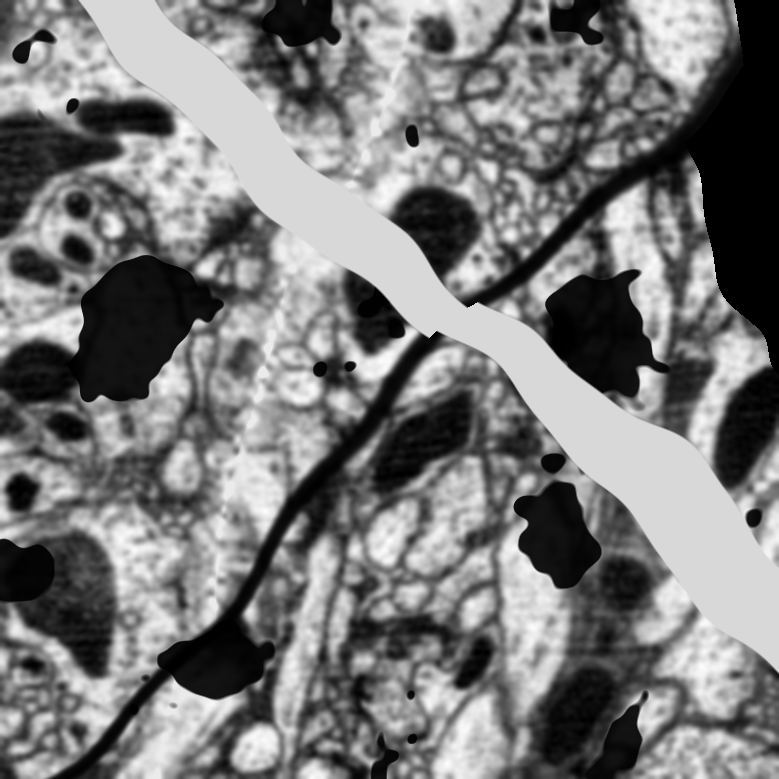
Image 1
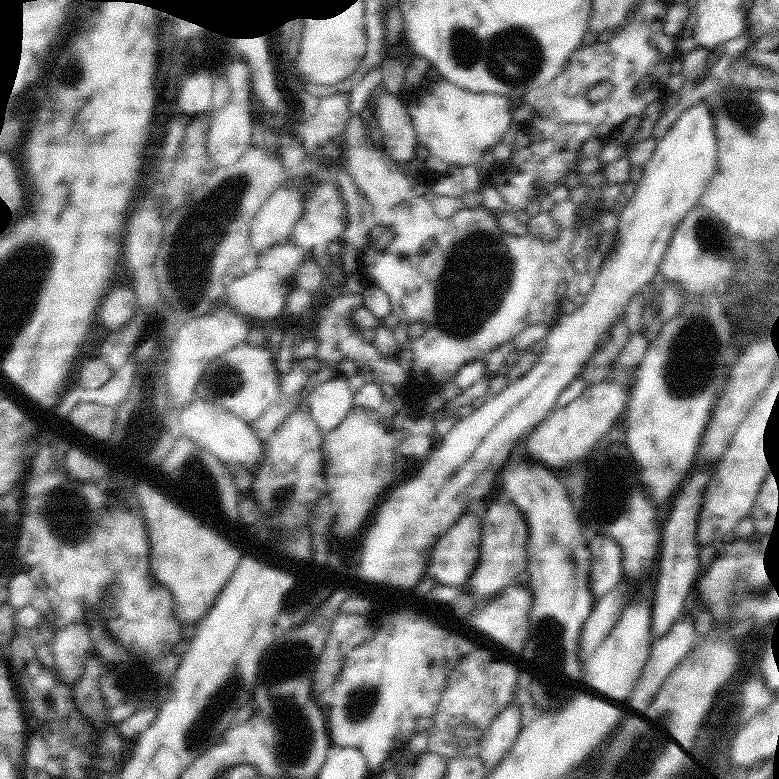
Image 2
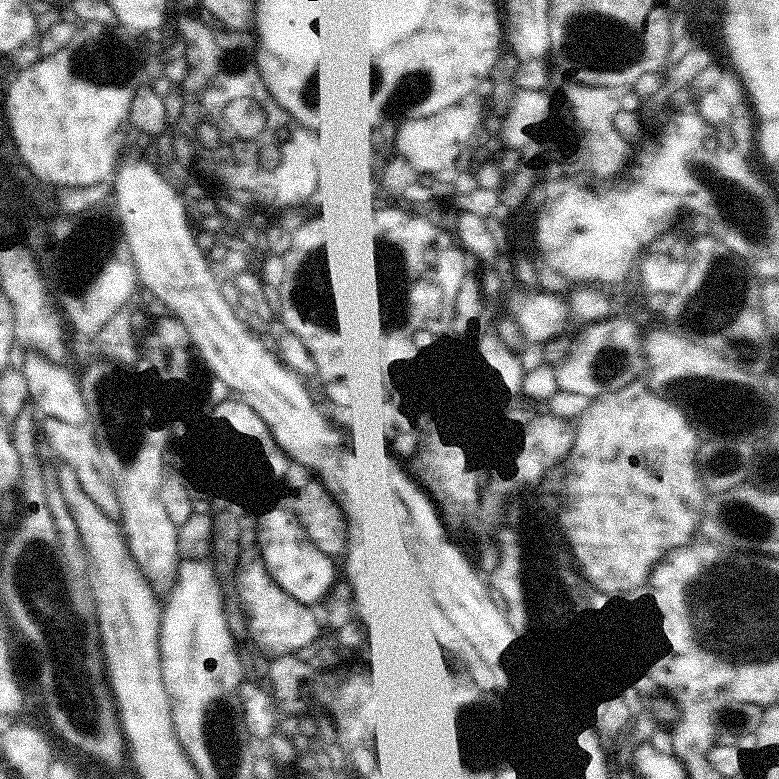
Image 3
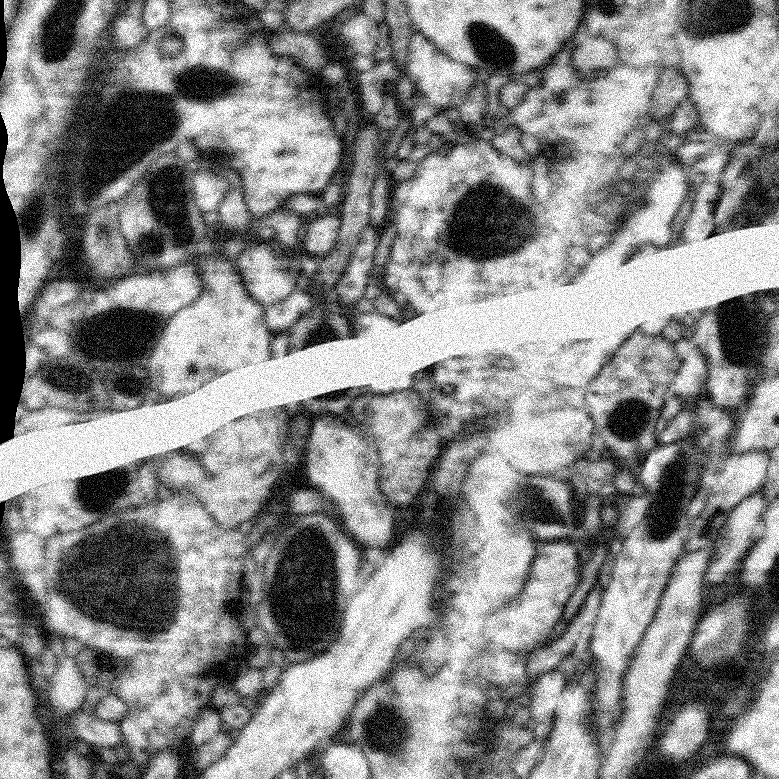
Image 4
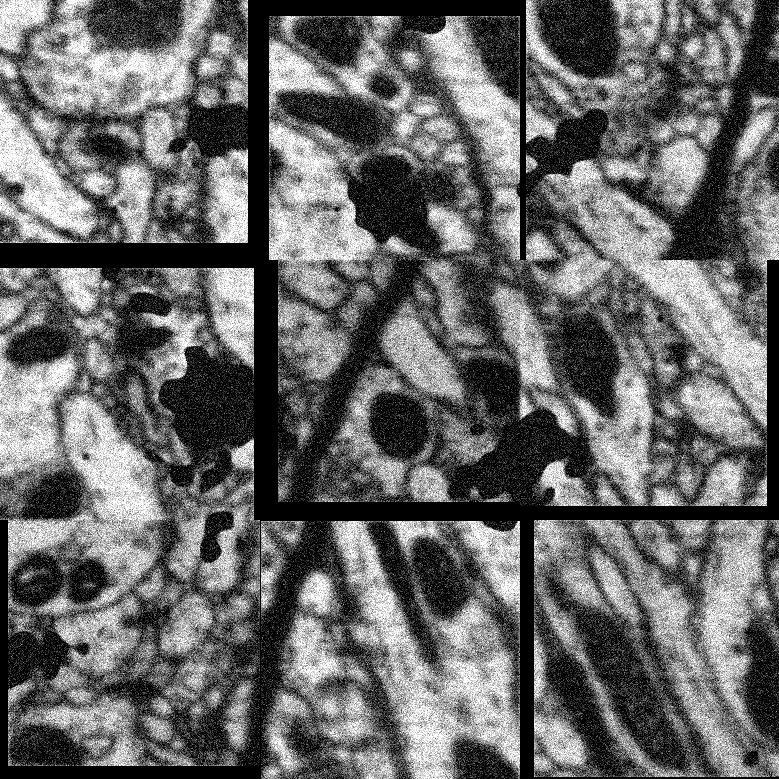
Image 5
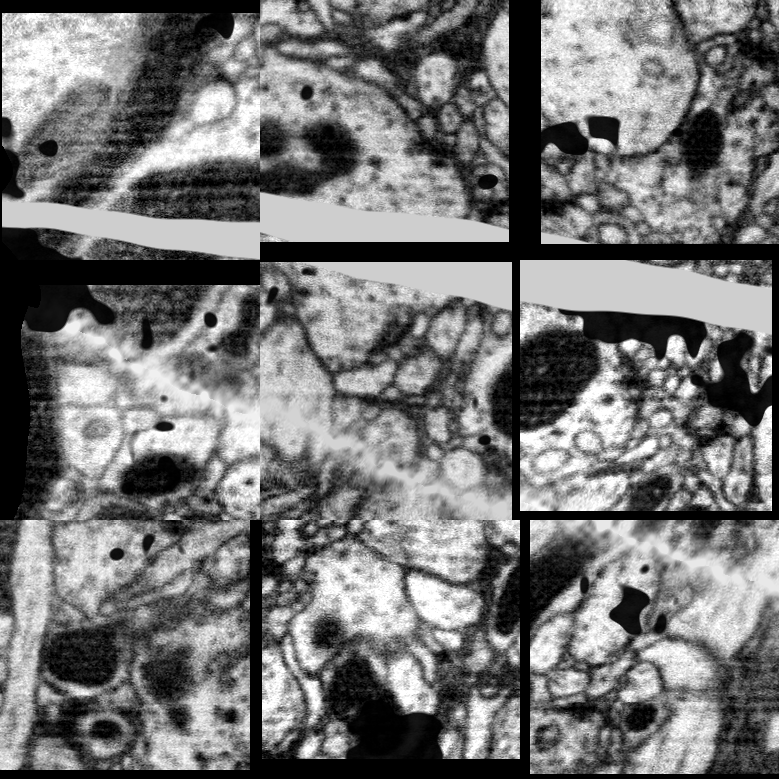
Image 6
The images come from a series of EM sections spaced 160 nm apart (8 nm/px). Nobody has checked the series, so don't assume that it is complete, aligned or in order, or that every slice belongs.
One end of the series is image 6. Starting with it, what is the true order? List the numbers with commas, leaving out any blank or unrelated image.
6, 1, 4, 3, 5, 2

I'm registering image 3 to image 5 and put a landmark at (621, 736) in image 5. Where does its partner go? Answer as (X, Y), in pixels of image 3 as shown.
(68, 737)

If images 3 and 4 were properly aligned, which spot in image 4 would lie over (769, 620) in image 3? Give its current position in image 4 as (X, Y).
(88, 574)

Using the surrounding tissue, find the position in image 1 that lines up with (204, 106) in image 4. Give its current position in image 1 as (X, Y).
(109, 144)

